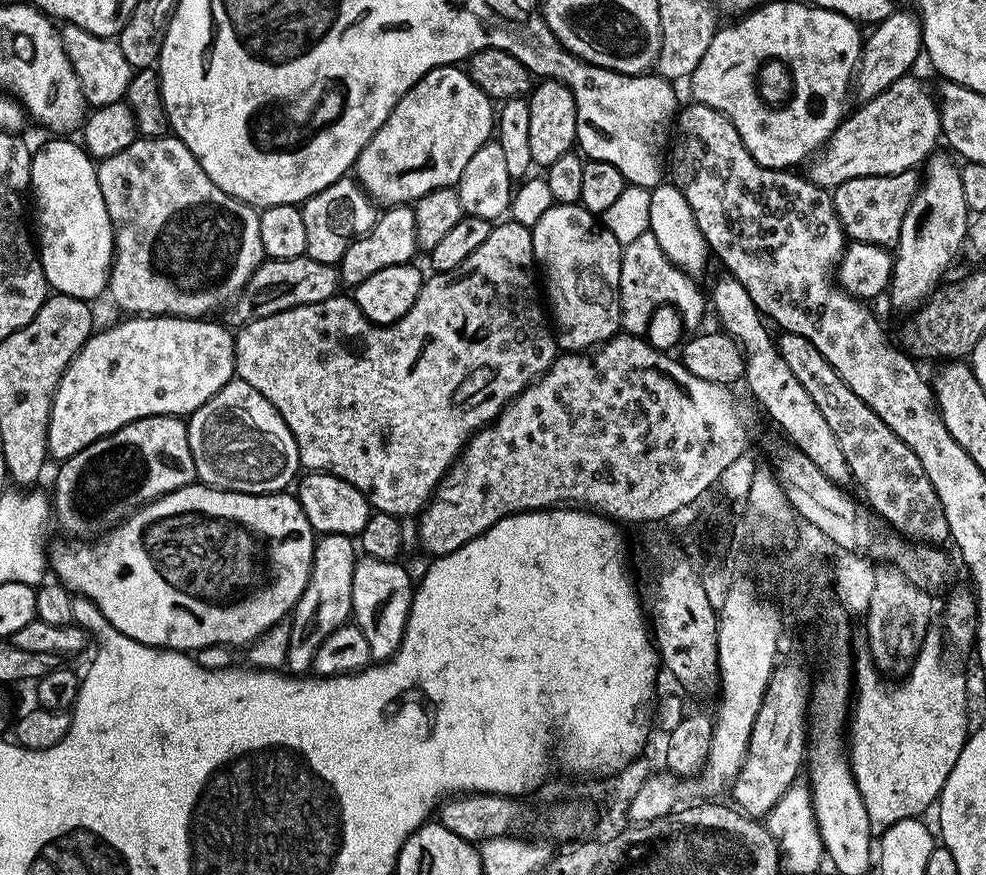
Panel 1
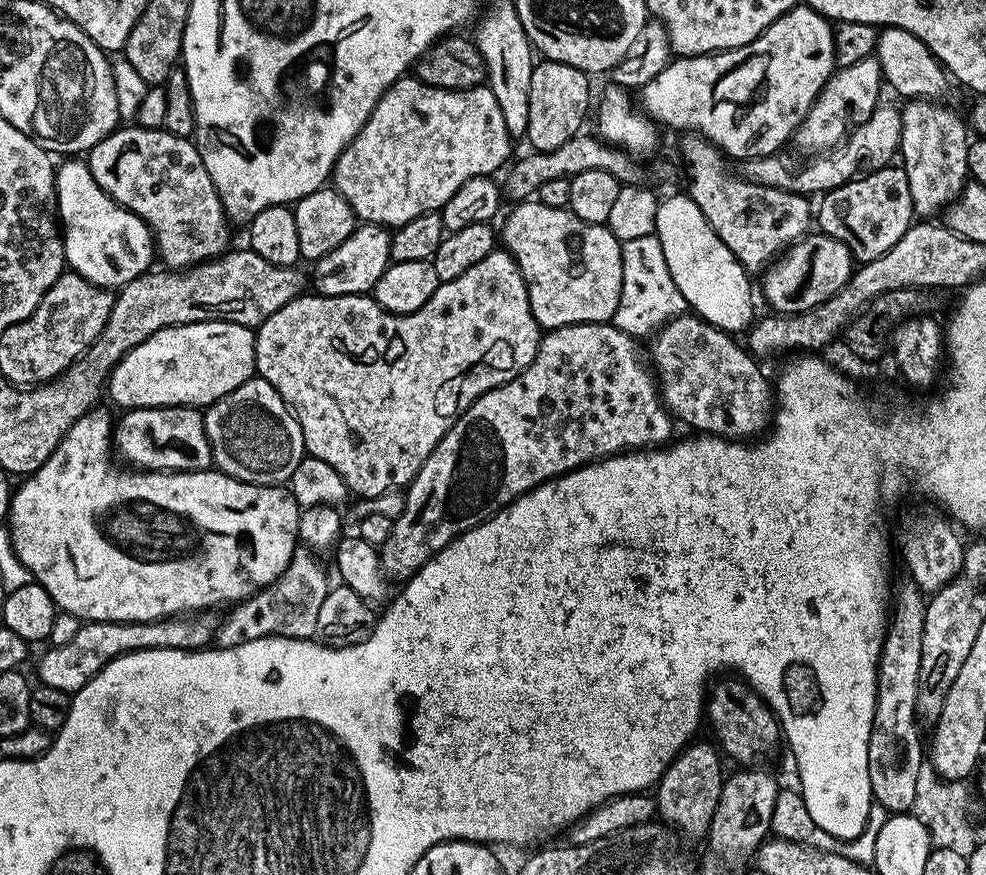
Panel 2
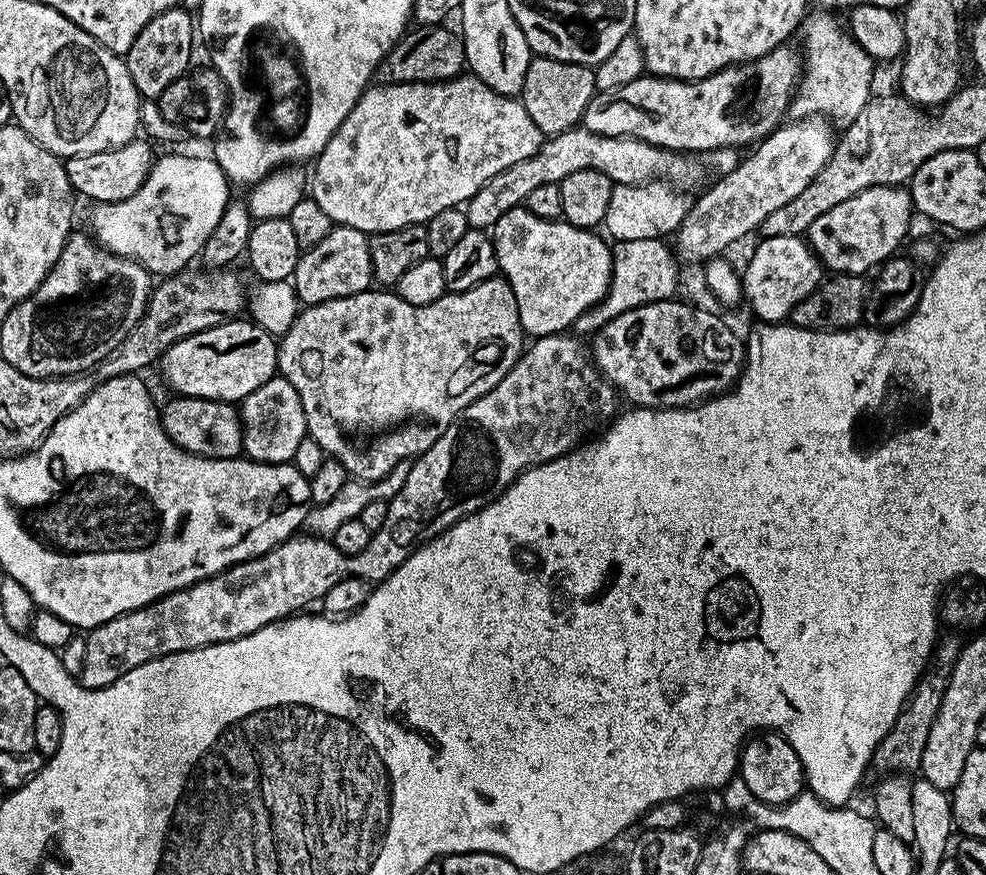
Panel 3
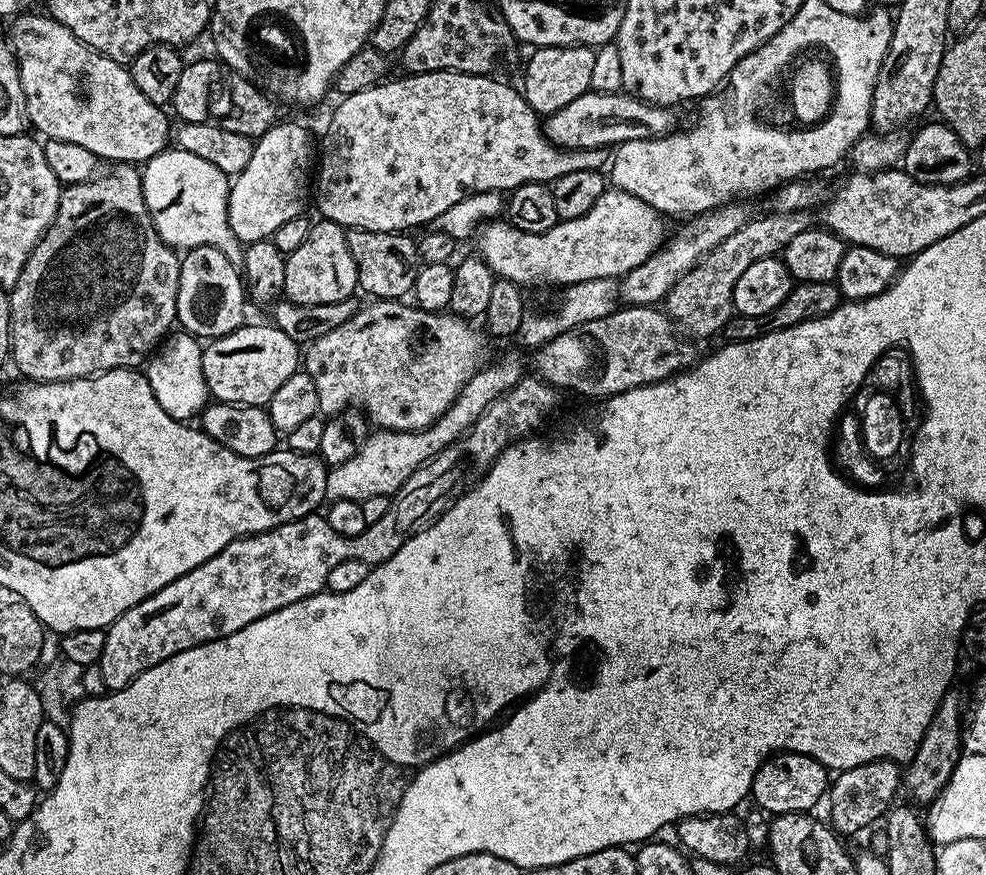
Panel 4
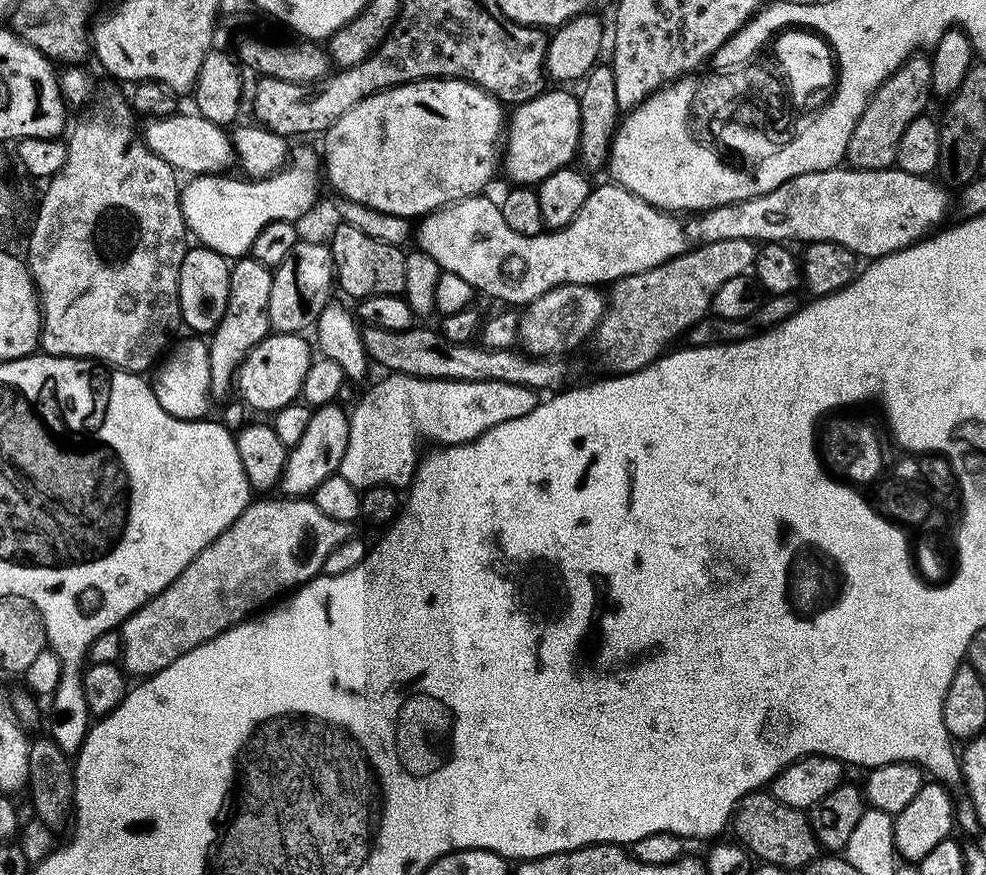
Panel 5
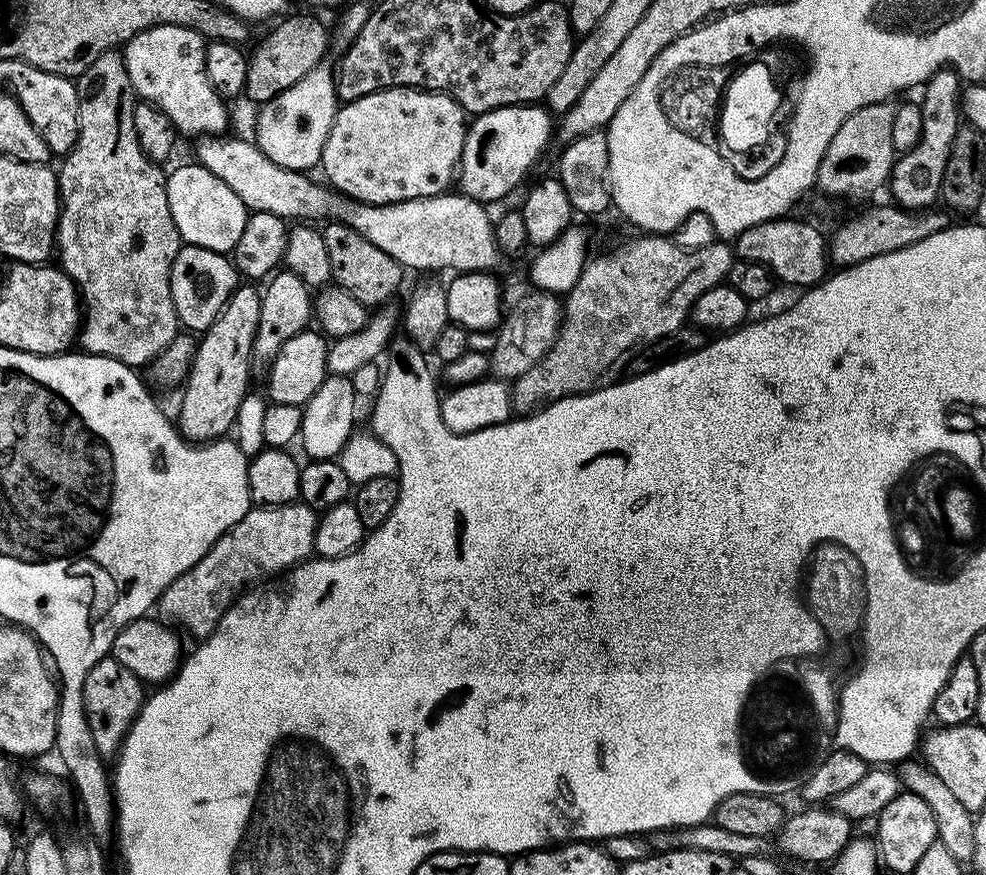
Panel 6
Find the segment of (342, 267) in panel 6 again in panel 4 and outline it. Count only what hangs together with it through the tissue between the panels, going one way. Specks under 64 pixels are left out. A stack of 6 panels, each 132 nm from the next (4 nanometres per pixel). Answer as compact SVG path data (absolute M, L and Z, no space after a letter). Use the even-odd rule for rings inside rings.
M349 228L347 234L346 246L350 248L350 258L354 258L356 282L361 293L364 291L368 298L376 300L400 300L411 293L418 270L422 266L417 241L408 237L411 235L404 232L375 232L361 228Z

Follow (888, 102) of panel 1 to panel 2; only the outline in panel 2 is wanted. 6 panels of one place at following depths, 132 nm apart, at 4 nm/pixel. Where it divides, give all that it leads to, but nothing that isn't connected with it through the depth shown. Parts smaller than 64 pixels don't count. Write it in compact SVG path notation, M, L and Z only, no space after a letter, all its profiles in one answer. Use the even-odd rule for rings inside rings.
M878 106L861 124L855 125L844 138L844 143L836 145L830 152L817 154L807 162L799 164L797 157L759 156L753 160L742 160L738 164L739 175L755 184L765 184L781 188L787 192L797 192L800 196L823 194L838 186L856 179L861 174L876 172L889 167L897 159L900 150L900 114L901 109Z

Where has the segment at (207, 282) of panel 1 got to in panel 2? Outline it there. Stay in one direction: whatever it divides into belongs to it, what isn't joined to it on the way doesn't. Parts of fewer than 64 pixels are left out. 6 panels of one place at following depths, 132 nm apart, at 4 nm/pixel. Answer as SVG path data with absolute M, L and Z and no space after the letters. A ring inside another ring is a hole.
M120 126L86 153L86 163L94 182L98 182L100 189L115 204L130 209L150 225L159 263L161 260L165 269L191 268L194 264L203 264L205 260L215 260L229 251L229 221L224 215L224 207L202 162L200 152L189 137L175 136L163 128Z

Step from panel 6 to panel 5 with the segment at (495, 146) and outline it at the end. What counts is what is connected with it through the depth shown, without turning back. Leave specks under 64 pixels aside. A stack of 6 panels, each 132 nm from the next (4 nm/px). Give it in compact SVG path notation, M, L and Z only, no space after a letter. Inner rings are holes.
M545 90L524 104L515 105L502 140L502 172L516 186L535 186L554 170L569 167L580 150L580 101L568 90Z

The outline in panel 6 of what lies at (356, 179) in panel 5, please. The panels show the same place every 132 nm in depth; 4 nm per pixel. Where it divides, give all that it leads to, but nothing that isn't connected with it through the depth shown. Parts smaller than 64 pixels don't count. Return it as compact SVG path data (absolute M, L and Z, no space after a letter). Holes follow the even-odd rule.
M385 88L382 92L371 92L357 100L347 101L337 111L319 167L324 168L328 175L327 183L335 191L359 200L361 204L397 204L414 198L438 196L449 191L457 179L468 125L464 109L445 92Z

